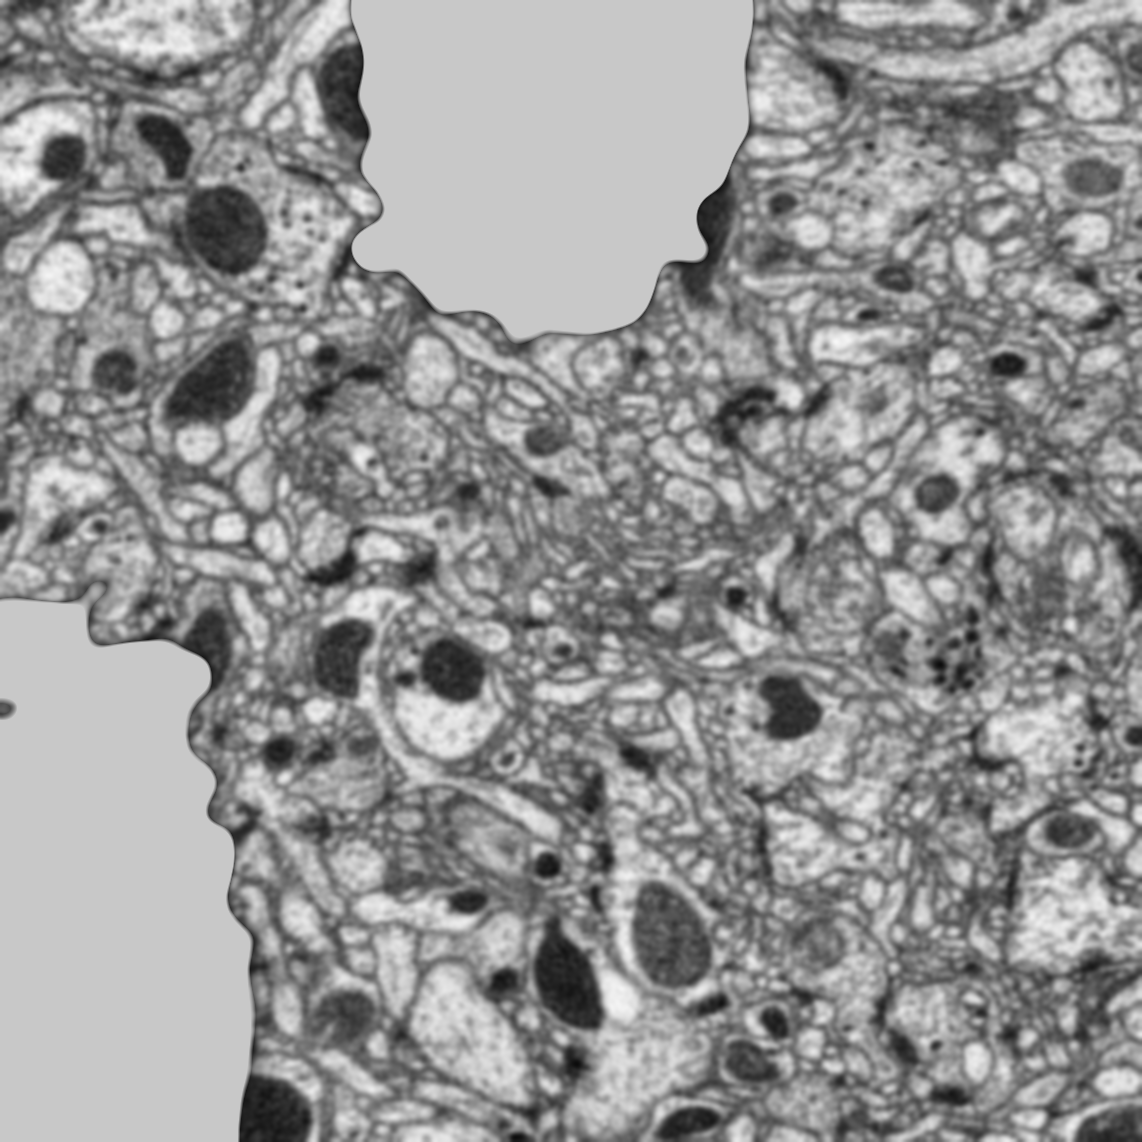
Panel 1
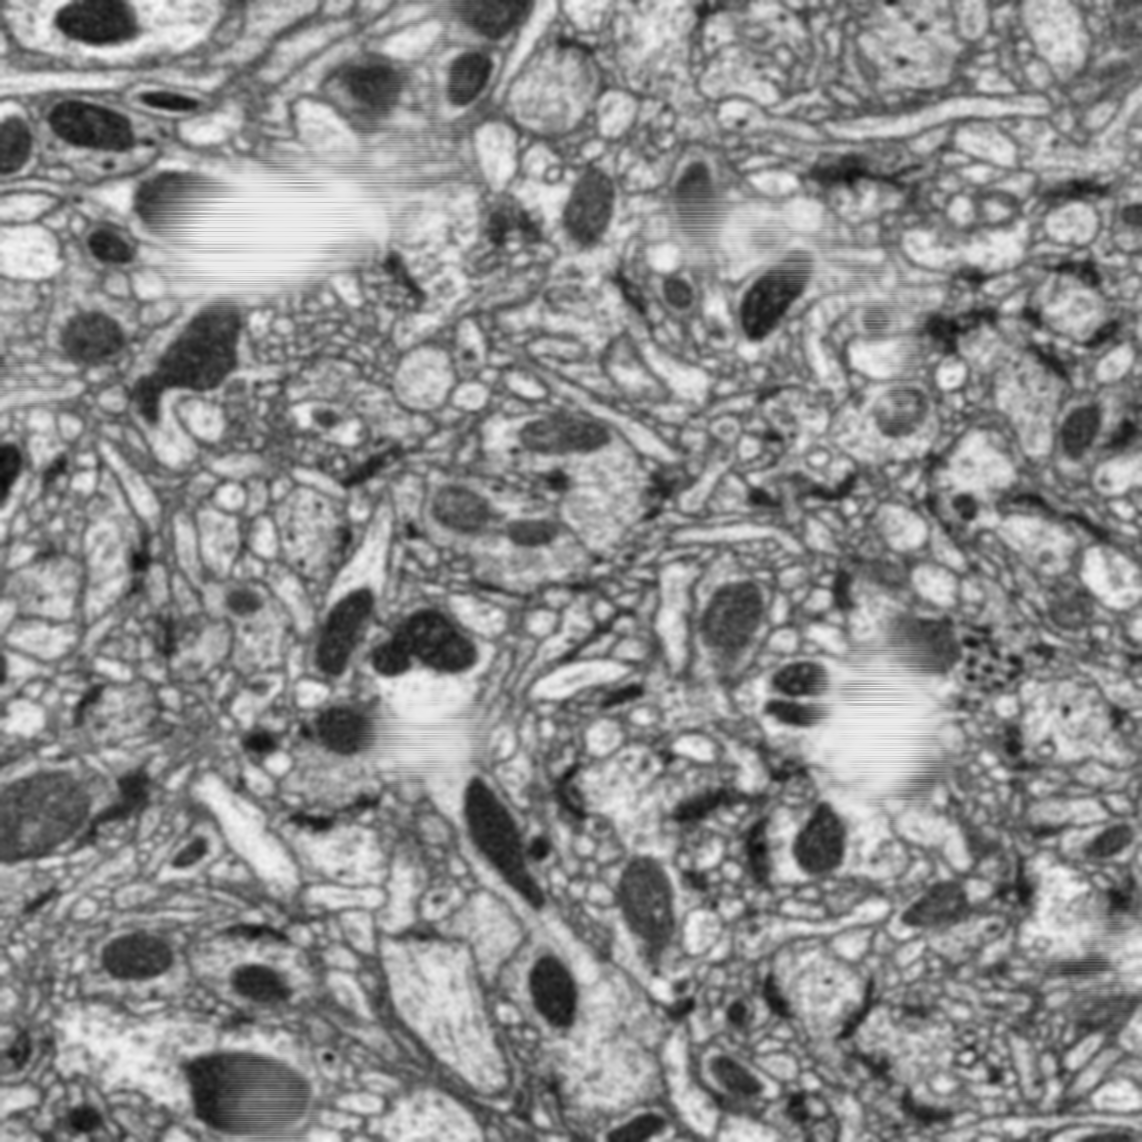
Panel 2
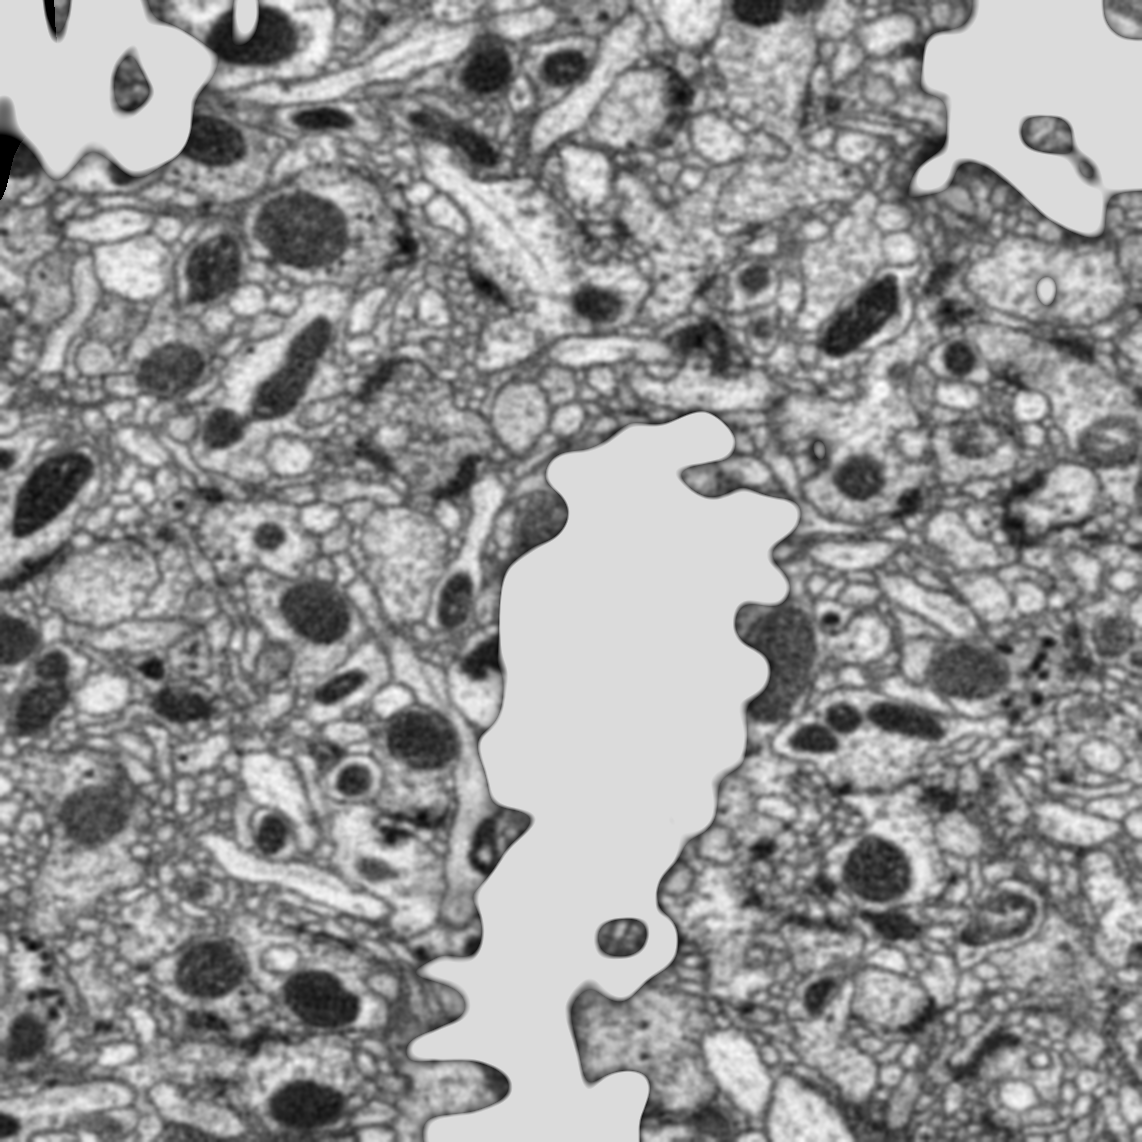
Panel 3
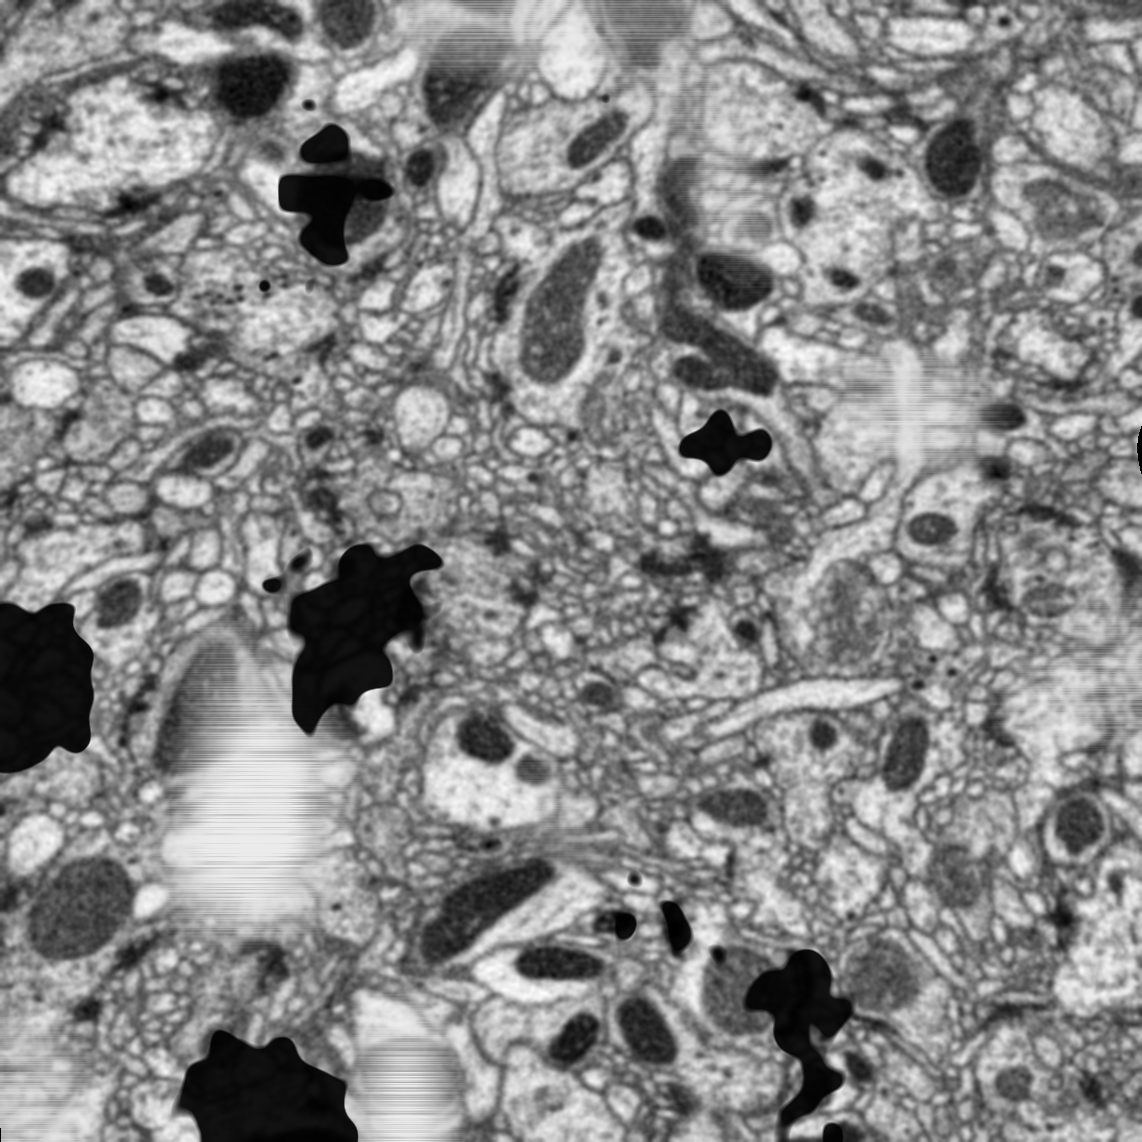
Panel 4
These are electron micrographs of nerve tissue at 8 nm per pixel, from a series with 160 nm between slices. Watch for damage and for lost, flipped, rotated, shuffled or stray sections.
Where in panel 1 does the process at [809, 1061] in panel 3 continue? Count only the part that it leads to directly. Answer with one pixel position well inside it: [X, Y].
[810, 1041]

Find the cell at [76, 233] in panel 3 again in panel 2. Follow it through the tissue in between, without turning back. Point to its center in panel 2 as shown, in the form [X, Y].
[27, 207]

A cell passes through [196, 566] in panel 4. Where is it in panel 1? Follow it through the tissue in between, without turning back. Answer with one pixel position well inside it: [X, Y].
[243, 433]

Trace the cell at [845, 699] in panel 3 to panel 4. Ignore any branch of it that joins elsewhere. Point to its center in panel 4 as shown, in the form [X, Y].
[806, 755]

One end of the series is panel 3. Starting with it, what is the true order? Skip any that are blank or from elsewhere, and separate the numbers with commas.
3, 2, 1, 4

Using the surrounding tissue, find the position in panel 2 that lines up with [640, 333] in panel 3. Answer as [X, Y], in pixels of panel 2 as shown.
[551, 316]

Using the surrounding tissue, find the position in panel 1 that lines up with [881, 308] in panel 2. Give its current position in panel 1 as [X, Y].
[866, 304]

